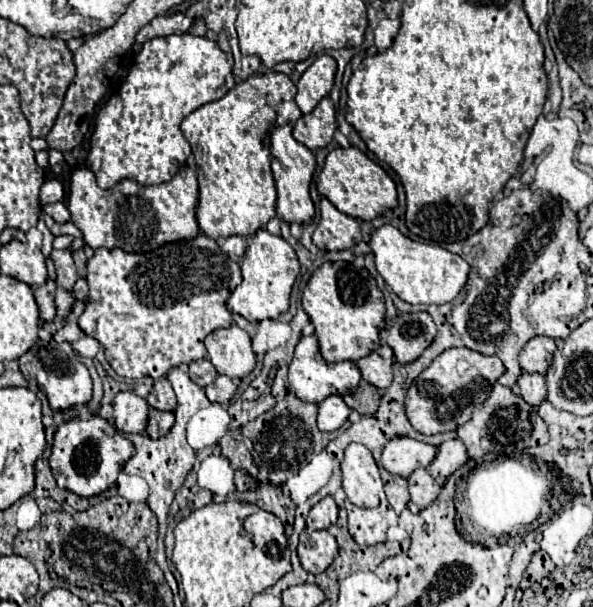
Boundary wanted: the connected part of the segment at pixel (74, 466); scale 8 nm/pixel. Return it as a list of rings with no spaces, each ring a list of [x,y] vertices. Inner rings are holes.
[[[92,416],[88,420],[68,420],[60,424],[54,434],[52,454],[48,458],[52,474],[60,488],[66,488],[82,498],[98,496],[116,484],[118,472],[134,454],[134,446],[128,438],[120,436],[104,418]]]

